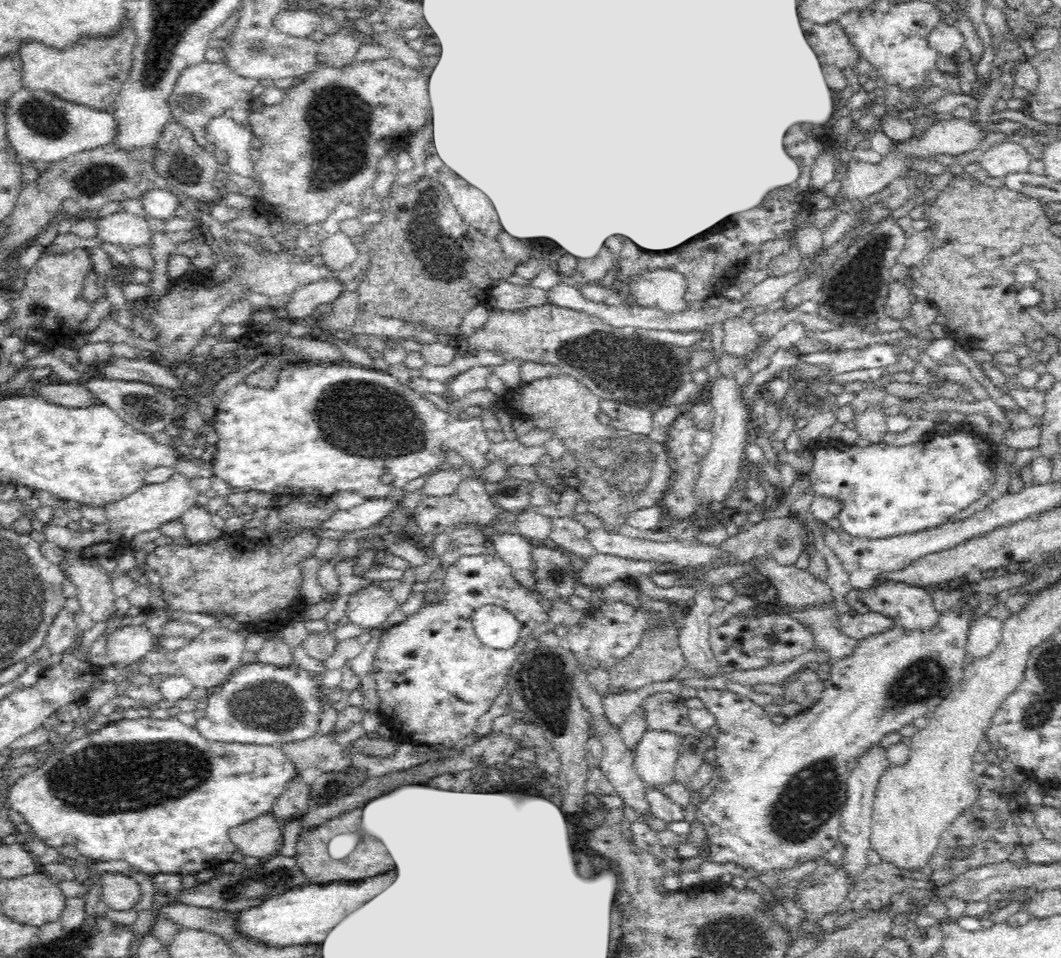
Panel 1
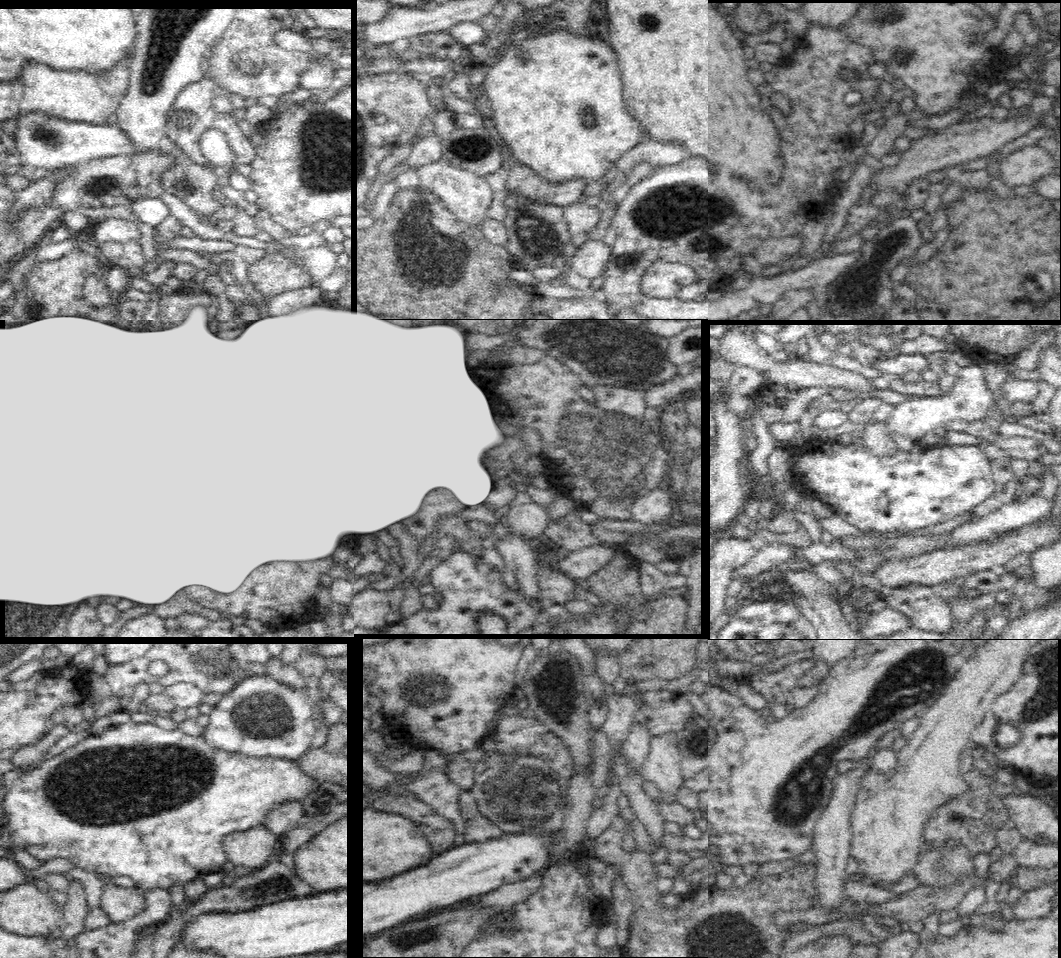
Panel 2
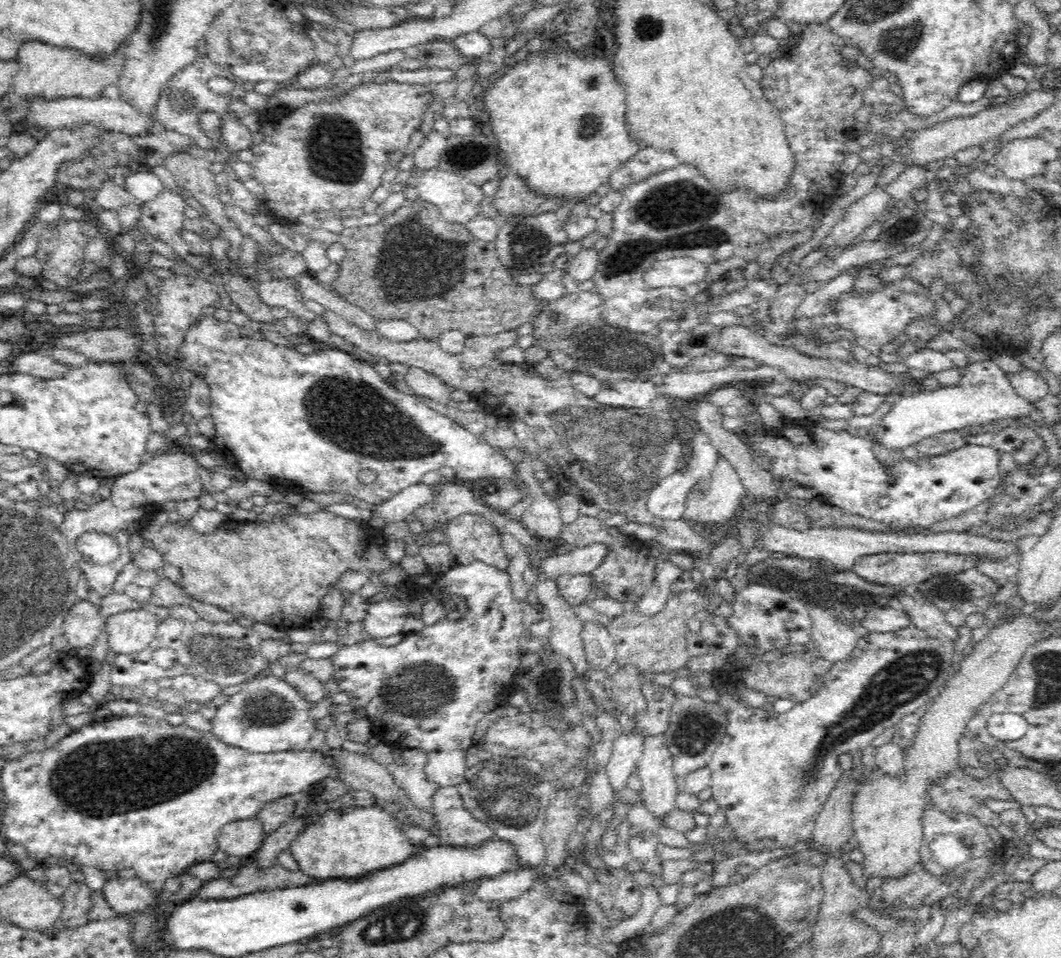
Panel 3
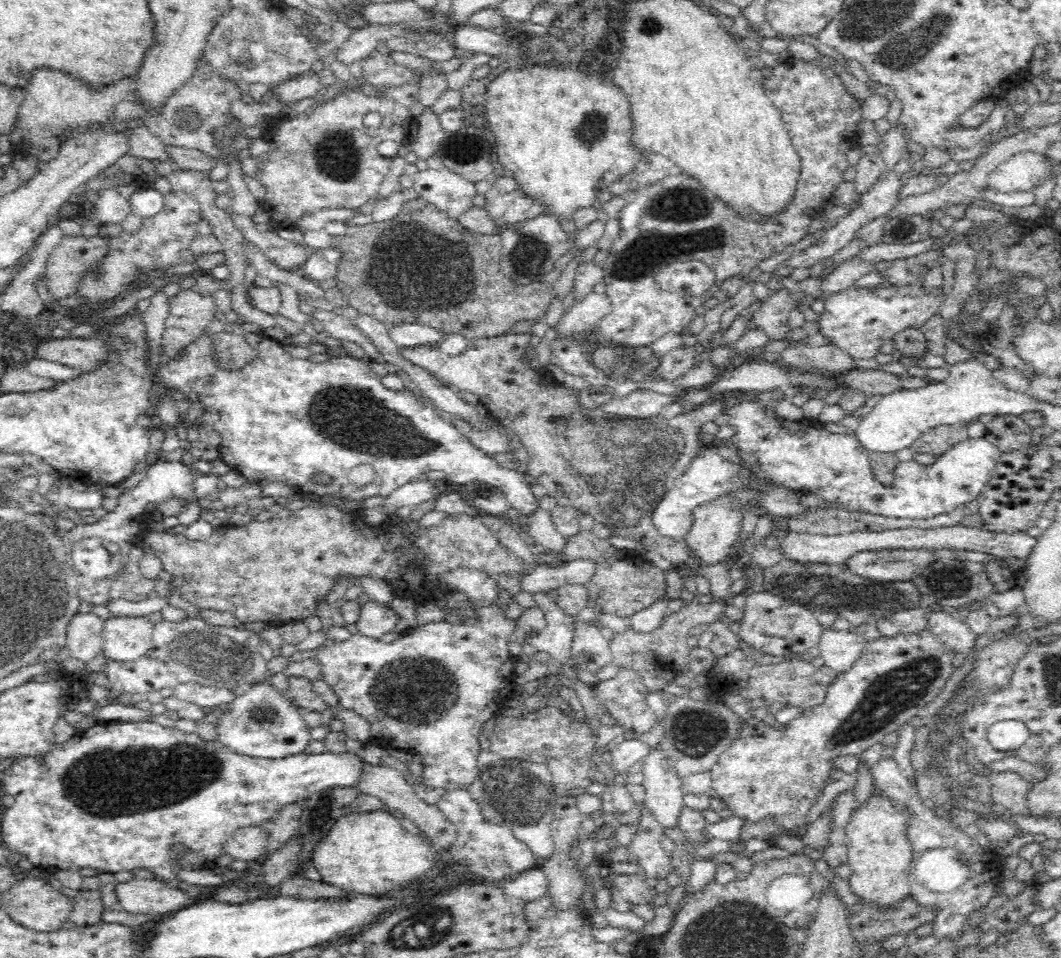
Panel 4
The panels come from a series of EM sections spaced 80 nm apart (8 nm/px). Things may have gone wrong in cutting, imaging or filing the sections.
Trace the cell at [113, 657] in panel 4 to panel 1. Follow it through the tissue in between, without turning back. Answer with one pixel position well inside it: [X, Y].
[130, 643]

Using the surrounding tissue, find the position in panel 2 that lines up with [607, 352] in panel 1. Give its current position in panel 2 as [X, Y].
[589, 336]

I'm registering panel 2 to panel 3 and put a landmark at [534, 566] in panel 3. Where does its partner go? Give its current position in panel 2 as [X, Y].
[520, 566]

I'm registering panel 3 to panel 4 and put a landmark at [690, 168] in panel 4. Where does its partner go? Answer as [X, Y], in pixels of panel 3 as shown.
[688, 167]

